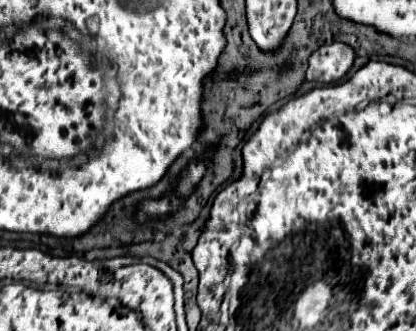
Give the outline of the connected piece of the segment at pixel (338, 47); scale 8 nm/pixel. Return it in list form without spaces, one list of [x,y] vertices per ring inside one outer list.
[[[331,43],[319,47],[309,57],[309,69],[307,69],[307,81],[321,81],[321,83],[333,83],[339,81],[353,65],[355,51],[347,43]]]

